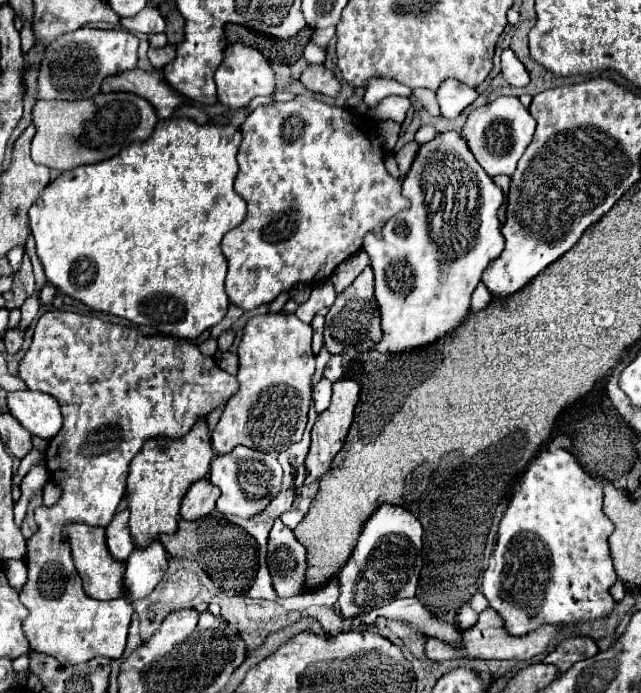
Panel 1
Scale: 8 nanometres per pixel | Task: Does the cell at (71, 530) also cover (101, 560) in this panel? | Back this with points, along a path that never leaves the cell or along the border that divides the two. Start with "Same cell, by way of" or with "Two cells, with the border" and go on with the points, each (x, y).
Same cell, by way of (90, 554)

